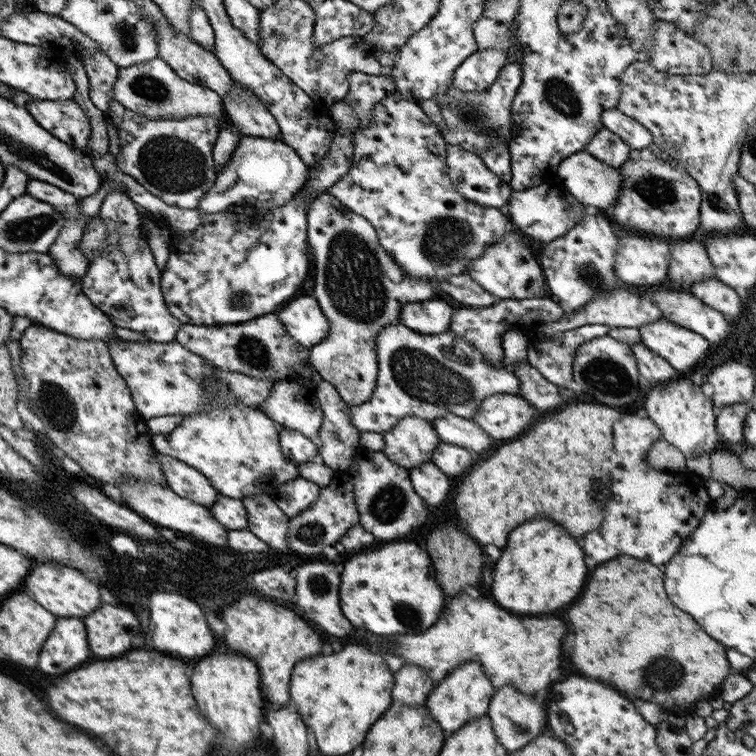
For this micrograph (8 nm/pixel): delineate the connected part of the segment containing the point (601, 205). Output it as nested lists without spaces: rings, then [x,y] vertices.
[[[584,150],[574,152],[559,162],[559,166],[557,166],[557,180],[558,186],[566,189],[566,192],[578,204],[587,207],[589,210],[599,212],[613,206],[620,189],[620,182],[622,181],[619,168],[615,169],[599,162]]]

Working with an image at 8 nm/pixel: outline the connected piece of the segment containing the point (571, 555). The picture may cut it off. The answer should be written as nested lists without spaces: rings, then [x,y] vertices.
[[[533,518],[517,530],[509,532],[507,546],[501,550],[501,556],[493,568],[493,578],[489,590],[497,606],[513,614],[535,616],[535,614],[553,614],[555,610],[571,604],[581,592],[587,568],[583,564],[583,552],[561,526],[549,518]]]

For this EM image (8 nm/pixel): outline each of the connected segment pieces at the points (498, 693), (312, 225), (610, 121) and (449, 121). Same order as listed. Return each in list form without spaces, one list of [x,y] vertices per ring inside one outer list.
[[[514,686],[494,689],[488,702],[486,715],[490,718],[492,729],[499,744],[503,746],[507,754],[515,754],[525,743],[529,743],[530,740],[545,731],[545,705],[538,704],[535,695],[523,694]]]
[[[325,192],[315,196],[311,202],[308,203],[306,210],[306,243],[308,246],[308,253],[311,254],[311,262],[313,262],[313,298],[317,300],[325,318],[329,321],[329,332],[326,334],[325,340],[319,344],[312,346],[307,350],[308,362],[320,374],[323,381],[327,381],[335,387],[339,396],[346,402],[346,404],[357,406],[362,402],[368,401],[373,389],[375,388],[375,379],[377,376],[377,361],[376,352],[374,349],[374,338],[377,331],[380,331],[387,325],[396,325],[400,323],[401,306],[409,304],[409,302],[421,302],[431,298],[433,290],[429,286],[427,280],[415,280],[415,278],[407,278],[407,275],[401,270],[401,267],[391,258],[378,243],[375,229],[359,214],[355,214],[349,210],[347,206],[339,204],[339,201],[331,194]]]
[[[615,108],[601,112],[600,121],[603,128],[618,136],[631,149],[639,150],[652,144],[651,133],[641,123]]]
[[[506,64],[485,92],[463,94],[450,87],[445,94],[437,96],[435,102],[439,100],[443,103],[438,106],[443,121],[439,131],[446,144],[458,146],[461,150],[477,155],[485,150],[486,146],[490,146],[491,142],[504,140],[508,143],[513,129],[510,117],[511,102],[515,98],[515,91],[521,86],[521,79],[521,67],[517,64]]]

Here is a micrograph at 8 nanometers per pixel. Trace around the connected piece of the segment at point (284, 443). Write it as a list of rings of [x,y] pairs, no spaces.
[[[280,426],[277,431],[278,445],[285,458],[296,462],[318,460],[318,445],[300,432]]]

